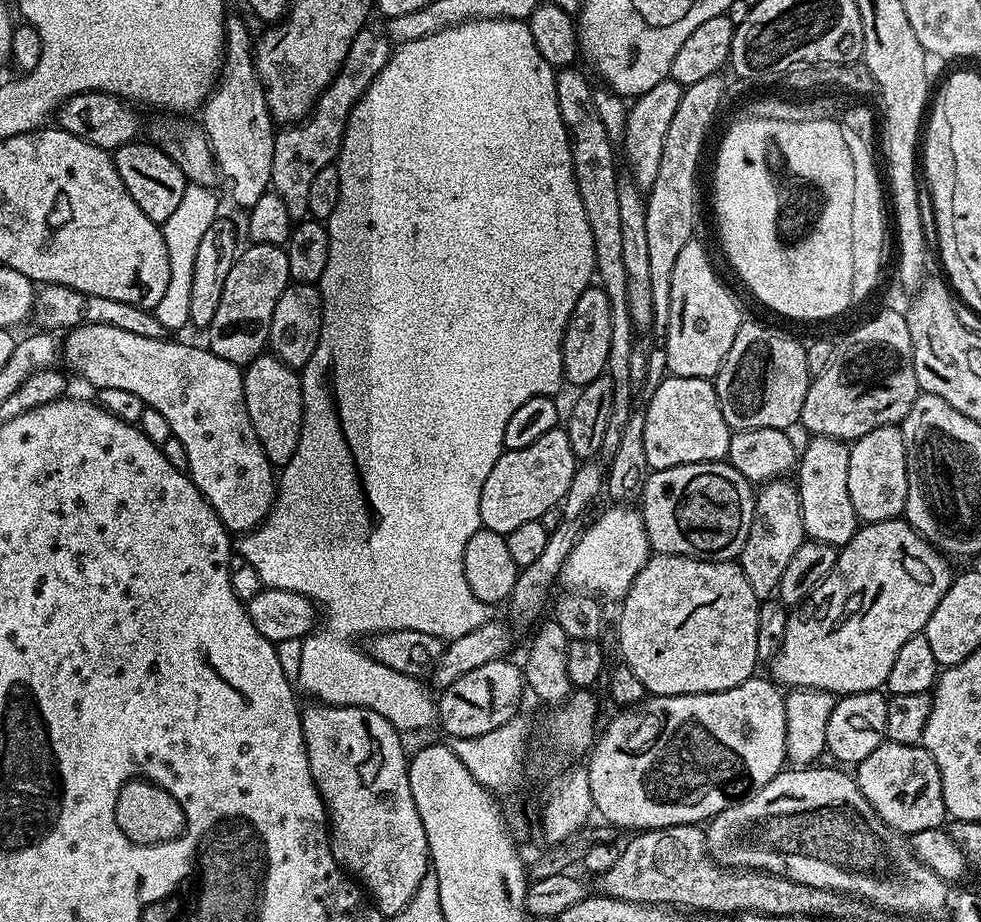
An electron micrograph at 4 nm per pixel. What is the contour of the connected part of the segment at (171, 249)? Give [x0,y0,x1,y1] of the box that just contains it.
[152,184,220,332]

